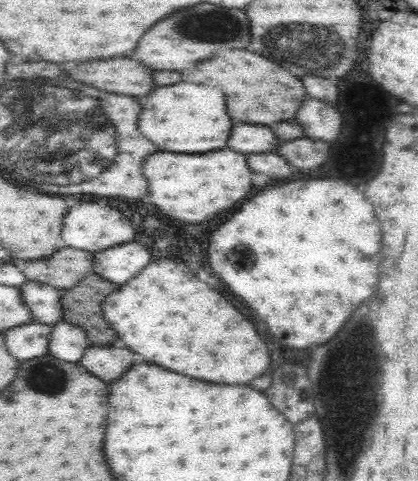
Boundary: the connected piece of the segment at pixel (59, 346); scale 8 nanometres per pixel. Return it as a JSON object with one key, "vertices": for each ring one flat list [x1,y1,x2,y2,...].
{"vertices":[[60,320,51,326,47,338,47,354,62,362,76,363,83,350,91,346,86,331,78,325]]}

